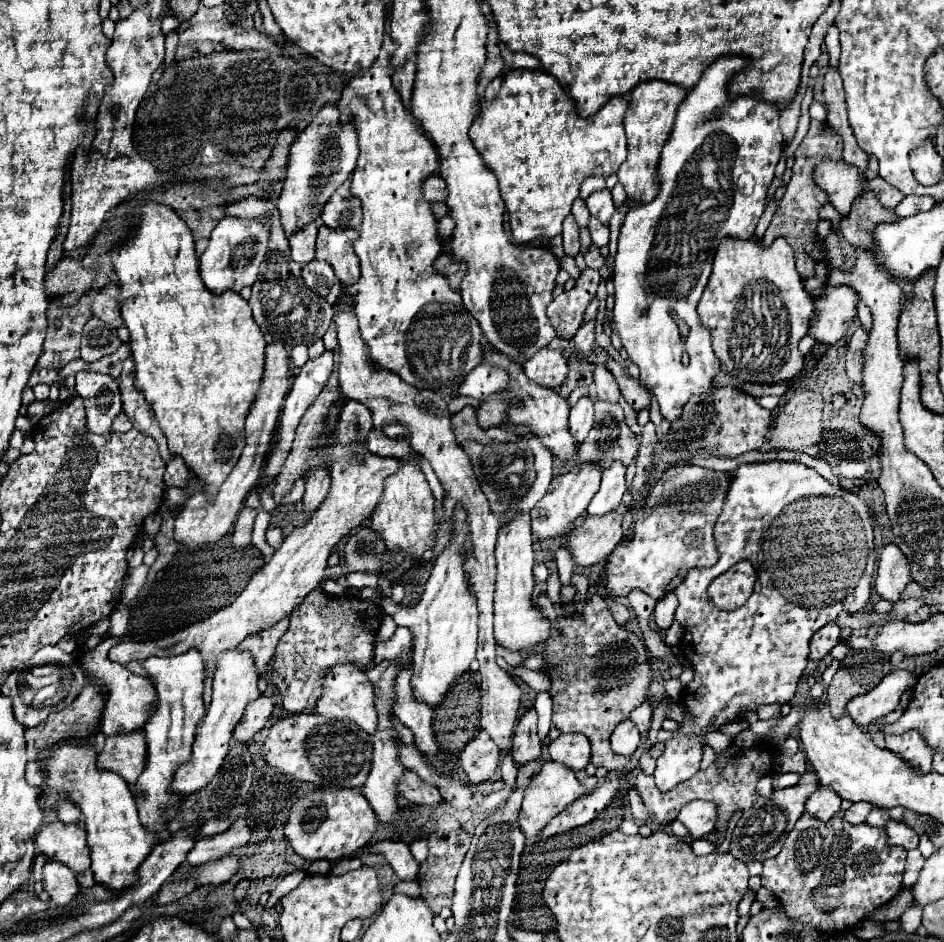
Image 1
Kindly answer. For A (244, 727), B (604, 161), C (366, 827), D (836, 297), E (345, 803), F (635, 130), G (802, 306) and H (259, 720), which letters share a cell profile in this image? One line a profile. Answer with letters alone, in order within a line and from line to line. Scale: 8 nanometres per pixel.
A H
B
C E
D
F
G

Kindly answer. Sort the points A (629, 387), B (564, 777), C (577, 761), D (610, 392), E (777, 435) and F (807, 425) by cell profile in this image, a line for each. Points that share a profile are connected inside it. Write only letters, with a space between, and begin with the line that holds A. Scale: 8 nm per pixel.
A
B
C
D
E F

